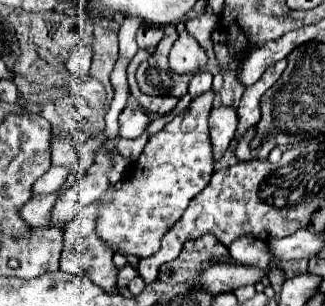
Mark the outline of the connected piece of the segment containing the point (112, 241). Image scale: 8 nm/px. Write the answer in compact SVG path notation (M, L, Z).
M212 89L198 95L190 103L190 107L186 107L172 121L168 121L160 133L148 139L142 155L134 163L132 175L128 179L120 179L102 193L100 197L102 205L98 209L98 219L96 219L96 233L102 239L102 243L114 253L120 253L124 257L134 255L136 259L152 257L160 249L160 239L172 229L176 221L180 221L190 199L198 195L210 181L214 173L214 161L210 157L210 131L208 131L208 115L212 109L210 99L212 99Z

